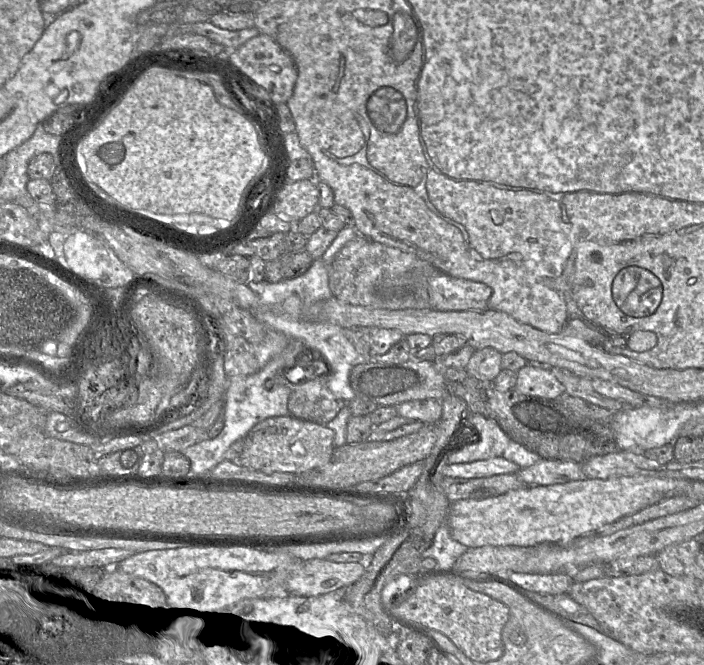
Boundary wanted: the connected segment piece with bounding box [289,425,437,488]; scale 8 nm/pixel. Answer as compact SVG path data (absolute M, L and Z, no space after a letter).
M425 425L418 432L391 441L368 440L357 444L344 444L335 448L330 460L317 468L297 473L293 485L352 487L361 482L380 479L417 461L424 461L437 441L436 425Z

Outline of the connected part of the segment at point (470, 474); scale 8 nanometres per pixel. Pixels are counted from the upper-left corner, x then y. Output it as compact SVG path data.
M495 457L470 463L447 464L443 469L443 476L450 478L484 478L499 474L517 474L520 466L505 459Z

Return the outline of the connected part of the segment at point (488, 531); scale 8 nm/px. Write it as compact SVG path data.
M618 476L554 485L526 485L495 497L452 503L448 526L452 538L468 548L532 547L541 543L567 545L595 533L602 526L676 495L678 480L686 479Z

